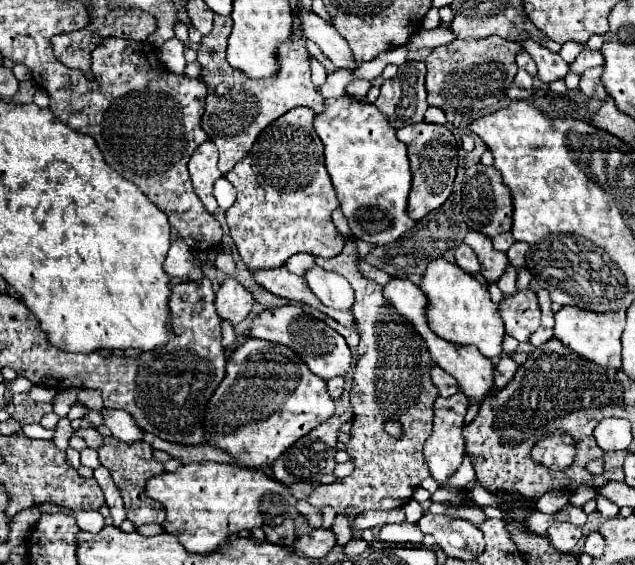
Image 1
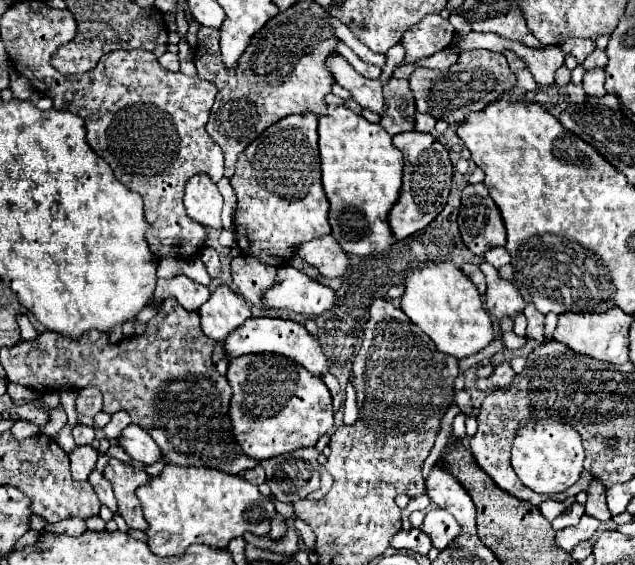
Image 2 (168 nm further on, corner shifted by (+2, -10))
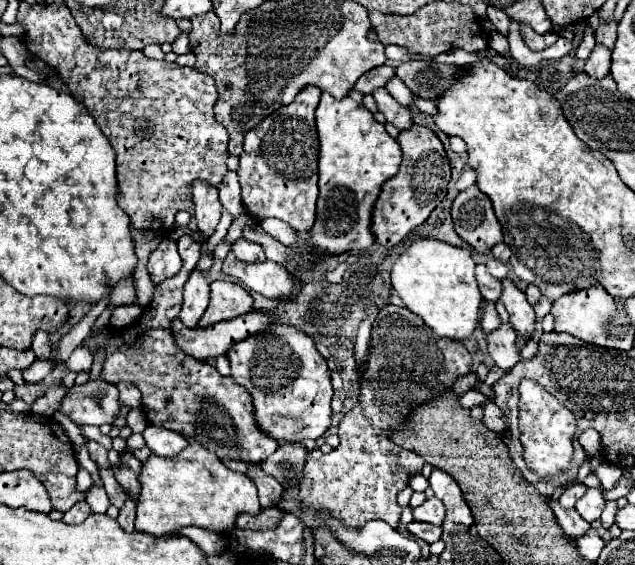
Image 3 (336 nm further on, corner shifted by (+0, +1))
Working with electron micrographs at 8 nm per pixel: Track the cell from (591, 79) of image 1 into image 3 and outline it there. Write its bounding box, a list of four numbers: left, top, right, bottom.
[584,45,610,79]

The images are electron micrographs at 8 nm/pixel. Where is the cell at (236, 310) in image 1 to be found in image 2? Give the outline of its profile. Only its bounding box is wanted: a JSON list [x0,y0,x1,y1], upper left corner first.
[200,284,252,340]

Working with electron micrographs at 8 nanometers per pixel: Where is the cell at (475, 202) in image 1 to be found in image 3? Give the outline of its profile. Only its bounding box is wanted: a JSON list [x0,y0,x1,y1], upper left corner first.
[452,185,502,253]

